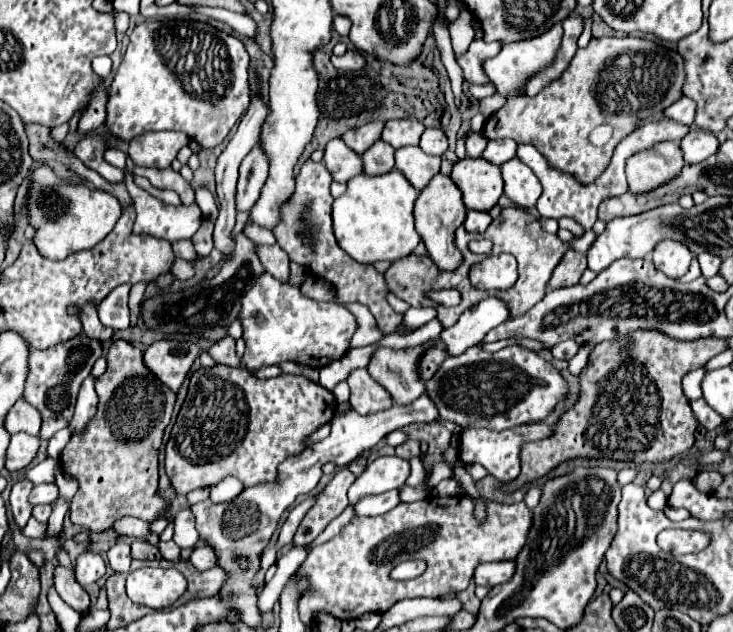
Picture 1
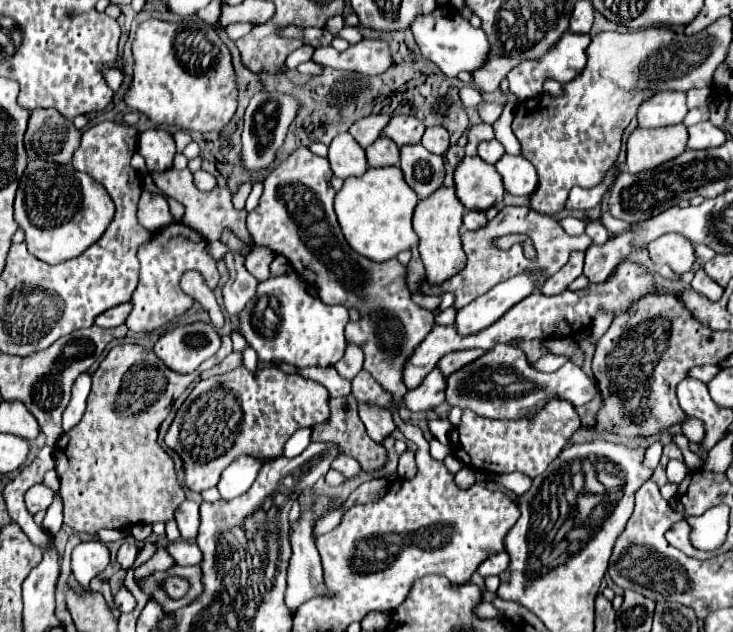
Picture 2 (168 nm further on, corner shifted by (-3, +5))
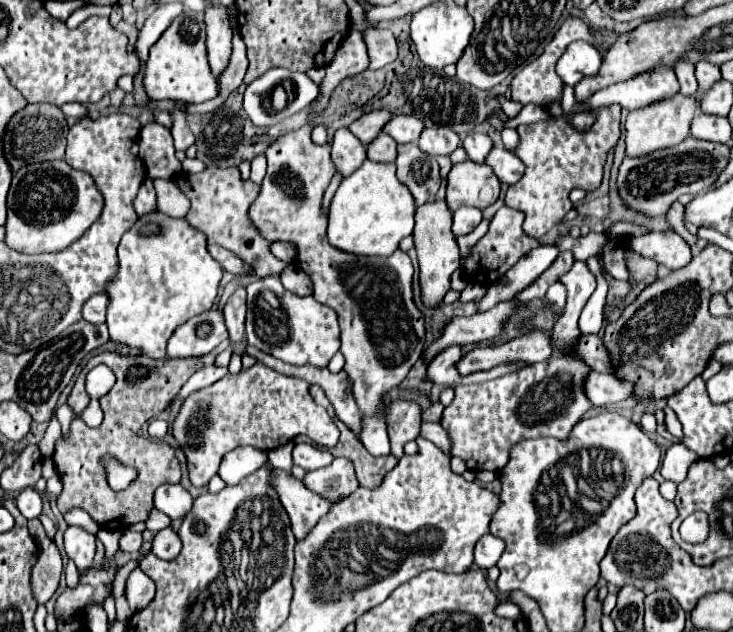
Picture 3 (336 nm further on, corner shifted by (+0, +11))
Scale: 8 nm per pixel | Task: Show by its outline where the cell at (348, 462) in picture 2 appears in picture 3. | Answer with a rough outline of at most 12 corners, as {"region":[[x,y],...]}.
{"region":[[297,443],[293,463],[305,471],[329,465],[335,457],[311,443]]}

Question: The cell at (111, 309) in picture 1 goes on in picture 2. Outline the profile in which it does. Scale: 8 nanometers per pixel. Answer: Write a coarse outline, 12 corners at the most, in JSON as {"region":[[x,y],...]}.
{"region":[[130,303],[112,307],[96,317],[98,327],[118,327],[132,311]]}

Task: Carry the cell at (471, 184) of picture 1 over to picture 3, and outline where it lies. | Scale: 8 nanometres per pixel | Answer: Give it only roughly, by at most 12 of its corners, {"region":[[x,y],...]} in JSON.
{"region":[[463,161],[447,177],[449,209],[485,209],[499,179],[485,163]]}

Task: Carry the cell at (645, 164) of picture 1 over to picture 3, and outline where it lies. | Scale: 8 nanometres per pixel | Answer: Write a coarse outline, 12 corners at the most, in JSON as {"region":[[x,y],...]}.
{"region":[[679,93],[631,111],[627,157],[689,137],[695,99]]}

